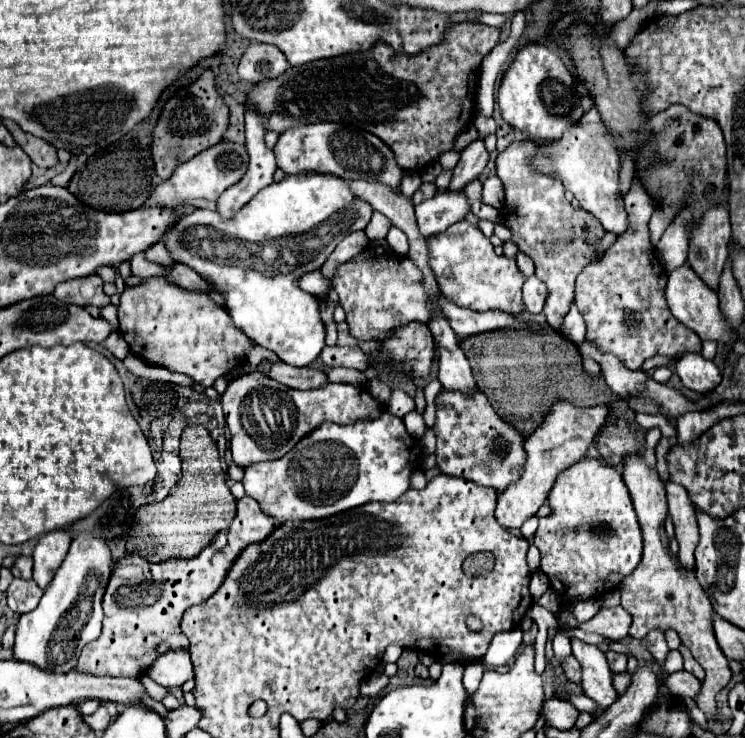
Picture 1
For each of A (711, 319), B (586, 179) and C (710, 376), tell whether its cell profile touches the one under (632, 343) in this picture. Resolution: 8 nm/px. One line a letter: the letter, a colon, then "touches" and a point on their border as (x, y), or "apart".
A: touches (674, 315)
B: touches (627, 215)
C: touches (688, 352)

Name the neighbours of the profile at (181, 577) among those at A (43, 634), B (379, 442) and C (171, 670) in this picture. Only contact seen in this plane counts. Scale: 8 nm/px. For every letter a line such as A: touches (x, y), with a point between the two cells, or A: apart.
A: touches (102, 620)
B: touches (262, 507)
C: touches (162, 654)

